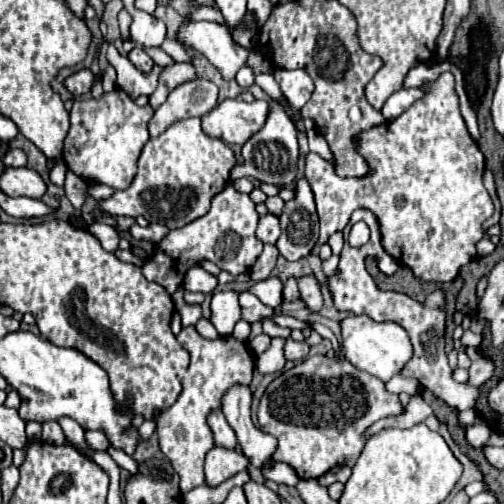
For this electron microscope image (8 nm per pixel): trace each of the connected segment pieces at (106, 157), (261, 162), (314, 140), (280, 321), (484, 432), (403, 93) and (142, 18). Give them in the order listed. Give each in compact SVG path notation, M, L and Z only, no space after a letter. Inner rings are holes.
M122 88L104 92L100 98L76 100L70 112L70 130L64 138L62 160L84 180L96 180L114 190L126 190L136 174L138 156L150 138L146 124L152 114L150 104L142 108L136 106Z
M278 102L270 104L270 116L264 128L242 146L242 160L244 164L240 166L240 174L246 178L256 178L258 182L268 182L278 188L288 188L294 184L298 172L296 126Z
M308 130L308 144L310 144L310 150L312 150L314 154L318 154L318 156L322 156L326 162L334 164L334 154L332 154L332 150L330 150L330 146L328 146L328 142L324 140L322 134L318 134L316 130Z
M279 315L279 316L275 316L272 321L281 326L281 327L287 327L291 330L293 329L299 329L299 330L302 330L304 328L309 328L309 329L312 329L310 326L309 326L309 323L308 322L302 322L302 321L299 321L297 319L295 319L294 317L291 317L291 316L286 316L286 315Z
M470 426L466 432L466 438L468 438L470 446L482 448L486 444L486 440L490 438L490 430L486 426Z
M402 88L398 92L394 92L388 102L382 108L382 114L388 122L392 122L394 118L398 118L400 114L404 114L416 100L424 98L424 90L422 88Z
M134 6L128 8L128 14L132 16L132 26L130 26L130 34L132 40L140 46L160 46L166 38L166 26L162 20L154 18L148 12L142 12Z

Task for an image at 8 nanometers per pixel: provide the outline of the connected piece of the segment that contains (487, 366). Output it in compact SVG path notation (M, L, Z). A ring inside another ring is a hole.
M478 358L478 360L472 362L472 366L470 366L468 372L470 372L470 384L478 386L480 382L492 378L492 374L494 374L494 362L488 360L488 358Z

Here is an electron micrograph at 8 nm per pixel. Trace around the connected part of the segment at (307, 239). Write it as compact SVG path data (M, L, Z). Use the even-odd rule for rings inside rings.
M306 178L298 180L296 198L286 202L286 208L280 216L280 224L282 236L276 244L280 254L288 262L306 258L318 242L318 214L314 206L314 194Z

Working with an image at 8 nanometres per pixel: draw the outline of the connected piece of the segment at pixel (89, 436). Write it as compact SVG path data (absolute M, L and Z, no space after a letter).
M88 430L88 432L84 434L84 438L86 438L86 444L88 444L88 448L90 448L90 450L106 452L106 450L108 450L108 446L110 446L110 442L108 442L106 434L104 434L104 432L98 432L98 430Z

